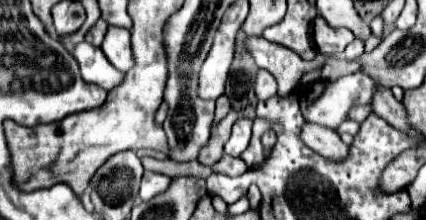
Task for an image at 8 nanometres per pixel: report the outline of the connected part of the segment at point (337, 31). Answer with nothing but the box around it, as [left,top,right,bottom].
[312,16,354,56]

